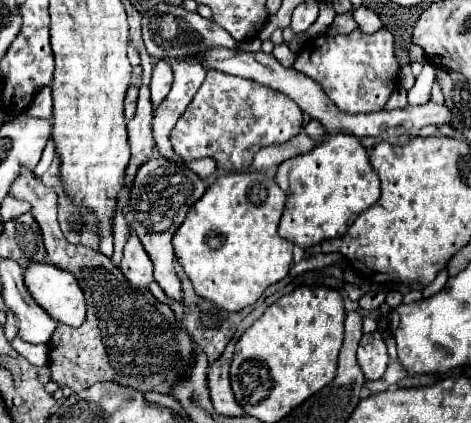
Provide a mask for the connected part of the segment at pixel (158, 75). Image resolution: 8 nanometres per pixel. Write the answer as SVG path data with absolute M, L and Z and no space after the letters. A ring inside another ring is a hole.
M157 60L155 68L153 68L153 78L151 78L151 102L153 102L153 106L163 102L163 98L171 90L171 82L173 82L173 72L171 72L169 62Z

